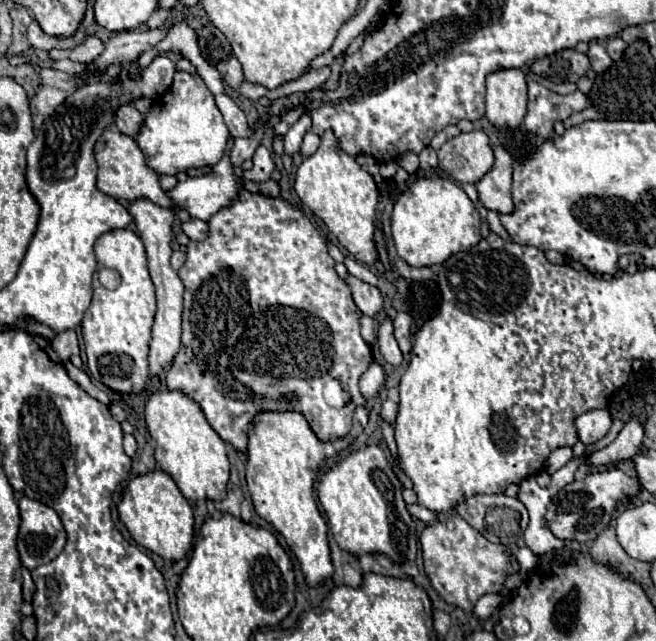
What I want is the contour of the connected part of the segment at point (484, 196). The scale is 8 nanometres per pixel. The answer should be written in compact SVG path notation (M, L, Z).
M499 144L493 148L495 154L495 162L493 168L477 182L477 192L479 192L479 200L483 202L485 208L491 208L495 212L511 212L511 164L513 158L511 154Z

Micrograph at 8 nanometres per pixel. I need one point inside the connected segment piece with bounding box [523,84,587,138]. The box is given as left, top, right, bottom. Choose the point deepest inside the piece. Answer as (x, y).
(545, 107)

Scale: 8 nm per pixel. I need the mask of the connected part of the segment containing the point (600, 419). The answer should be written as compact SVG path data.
M589 410L575 420L579 440L583 444L593 444L603 438L611 428L611 414L607 410Z

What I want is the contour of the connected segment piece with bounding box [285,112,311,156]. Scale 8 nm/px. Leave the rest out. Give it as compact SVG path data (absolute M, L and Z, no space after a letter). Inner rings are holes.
M305 112L285 134L285 154L293 156L295 152L299 152L303 134L309 130L309 126L311 126L311 116L309 116L309 112Z

